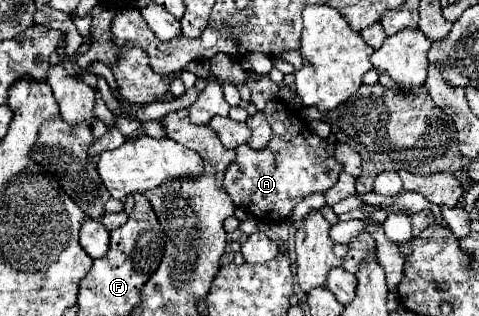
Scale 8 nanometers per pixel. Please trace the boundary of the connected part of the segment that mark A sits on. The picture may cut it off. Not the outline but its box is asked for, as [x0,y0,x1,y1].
[223,99,343,225]

